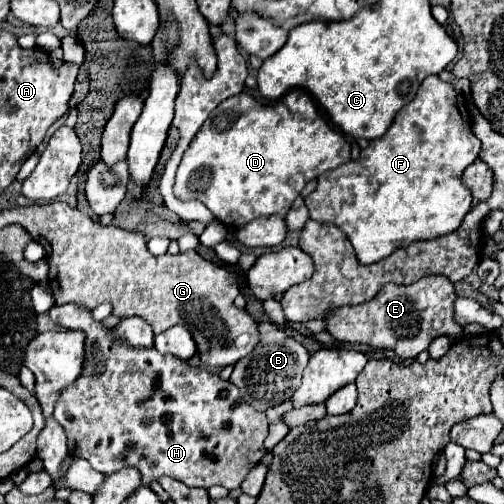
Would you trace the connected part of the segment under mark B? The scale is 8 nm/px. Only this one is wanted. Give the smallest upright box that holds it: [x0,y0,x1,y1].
[230,322,310,410]

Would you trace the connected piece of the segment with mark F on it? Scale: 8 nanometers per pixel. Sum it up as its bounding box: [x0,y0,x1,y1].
[306,74,480,264]

